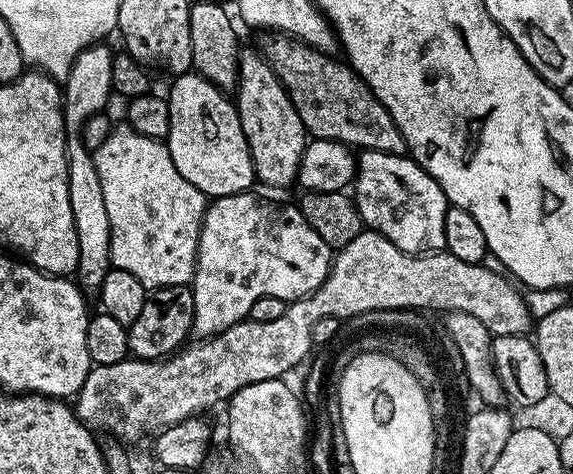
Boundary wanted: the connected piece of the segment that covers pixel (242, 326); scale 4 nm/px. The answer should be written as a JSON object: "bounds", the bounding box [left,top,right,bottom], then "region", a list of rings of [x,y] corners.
{"bounds":[77,229,533,444],"region":[[[364,229],[349,244],[345,244],[332,257],[331,270],[325,280],[312,294],[294,299],[277,316],[277,320],[252,322],[244,320],[231,326],[225,332],[214,334],[212,338],[196,341],[196,346],[188,345],[170,355],[166,360],[144,360],[128,356],[123,362],[92,365],[85,384],[77,395],[77,413],[83,425],[92,431],[108,430],[112,439],[118,439],[123,444],[135,442],[138,438],[154,436],[161,430],[184,422],[202,412],[207,412],[210,406],[226,403],[241,388],[249,384],[257,384],[261,380],[273,380],[287,376],[294,366],[308,361],[307,353],[313,350],[311,337],[317,320],[322,318],[337,318],[346,320],[358,319],[360,315],[374,310],[413,309],[422,312],[443,310],[442,312],[469,312],[476,320],[485,324],[487,331],[496,338],[526,335],[532,329],[533,317],[527,302],[514,290],[516,287],[498,269],[490,270],[487,264],[465,264],[465,260],[457,260],[457,256],[446,252],[430,254],[406,254],[397,244],[393,244],[376,230]]]}

